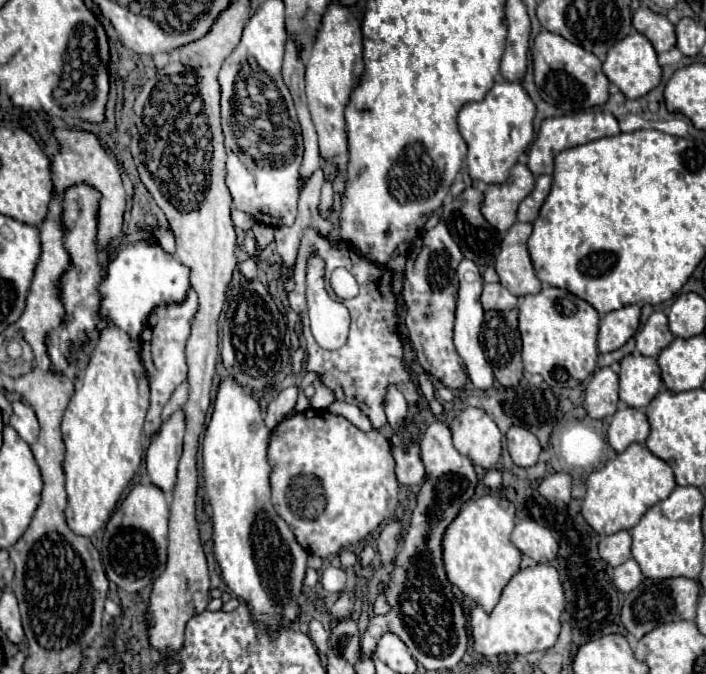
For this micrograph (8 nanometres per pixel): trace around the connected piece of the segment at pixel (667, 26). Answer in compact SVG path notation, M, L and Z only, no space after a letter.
M645 5L633 13L633 27L651 41L657 53L663 53L675 47L675 27L669 23L665 15L653 13Z

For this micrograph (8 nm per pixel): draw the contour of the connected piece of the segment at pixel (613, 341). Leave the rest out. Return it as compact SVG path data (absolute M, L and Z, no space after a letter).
M627 305L623 309L611 311L601 317L599 325L599 351L609 353L627 343L627 339L637 331L639 327L639 307Z

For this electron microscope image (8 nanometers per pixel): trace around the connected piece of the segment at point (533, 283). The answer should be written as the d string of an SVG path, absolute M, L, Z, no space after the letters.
M517 221L501 241L501 253L495 259L495 271L501 279L501 285L517 297L537 293L541 289L541 281L533 271L527 251L531 229L531 223Z

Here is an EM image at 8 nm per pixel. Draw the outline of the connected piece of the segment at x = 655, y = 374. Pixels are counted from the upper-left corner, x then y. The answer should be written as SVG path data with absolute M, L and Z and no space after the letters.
M627 355L621 359L619 399L629 407L643 409L657 395L661 387L661 375L655 361L655 357L645 355Z

